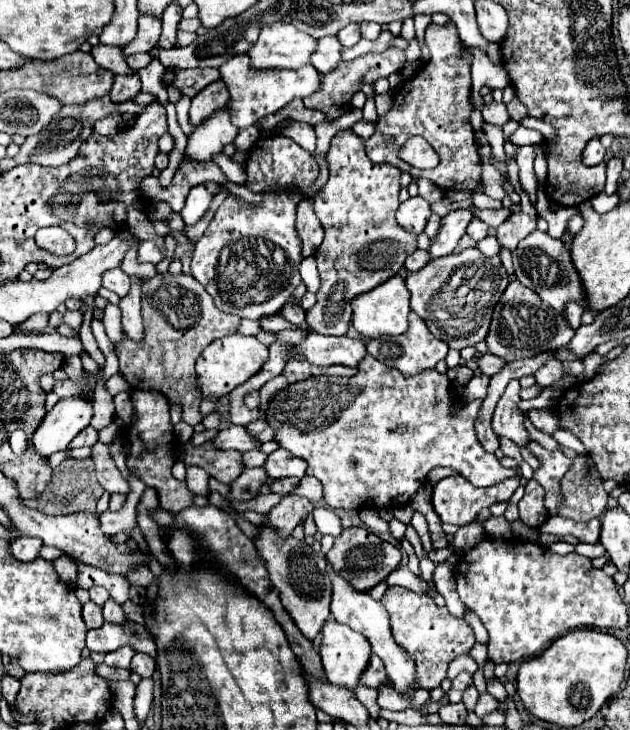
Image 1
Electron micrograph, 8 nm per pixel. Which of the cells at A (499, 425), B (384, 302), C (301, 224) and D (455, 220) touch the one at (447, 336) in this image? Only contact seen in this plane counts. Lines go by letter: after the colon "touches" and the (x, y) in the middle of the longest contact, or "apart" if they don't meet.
A: apart
B: touches (407, 292)
C: apart
D: touches (440, 257)

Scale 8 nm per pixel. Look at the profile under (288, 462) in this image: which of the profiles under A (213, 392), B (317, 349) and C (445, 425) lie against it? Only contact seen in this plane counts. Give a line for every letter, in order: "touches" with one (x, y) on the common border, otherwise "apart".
A: apart
B: apart
C: touches (296, 457)

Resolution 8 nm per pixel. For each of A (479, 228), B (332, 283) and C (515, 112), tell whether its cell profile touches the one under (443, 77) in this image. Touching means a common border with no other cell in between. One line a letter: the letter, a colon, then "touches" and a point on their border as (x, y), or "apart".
A: apart
B: touches (378, 162)
C: apart

